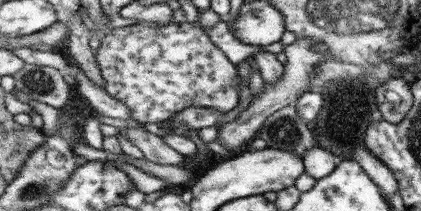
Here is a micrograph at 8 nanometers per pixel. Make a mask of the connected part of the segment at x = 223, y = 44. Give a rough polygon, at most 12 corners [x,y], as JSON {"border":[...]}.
{"border":[[225,23],[206,31],[235,66],[261,47],[241,43]]}

